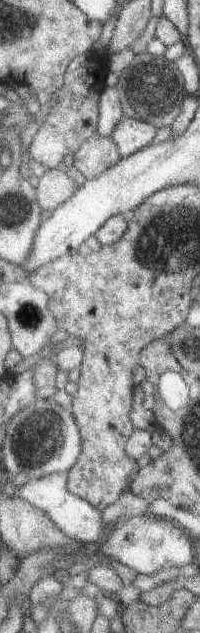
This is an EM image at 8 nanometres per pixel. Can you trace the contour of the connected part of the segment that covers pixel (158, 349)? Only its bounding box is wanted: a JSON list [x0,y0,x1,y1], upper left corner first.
[141,338,182,382]

